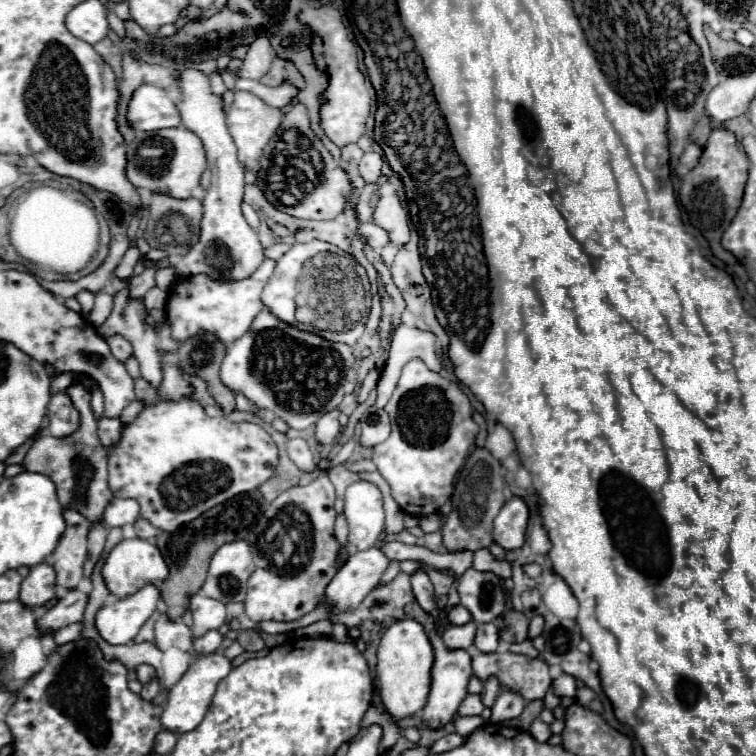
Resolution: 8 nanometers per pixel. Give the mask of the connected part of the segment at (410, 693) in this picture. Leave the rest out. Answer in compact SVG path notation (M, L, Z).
M401 619L385 629L377 649L377 685L381 703L393 717L405 719L423 709L429 697L433 659L433 645L419 621Z

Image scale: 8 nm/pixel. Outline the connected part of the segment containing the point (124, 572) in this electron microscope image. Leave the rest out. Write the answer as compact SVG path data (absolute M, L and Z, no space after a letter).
M129 539L129 541L121 541L107 557L107 563L103 565L103 577L105 583L109 587L109 591L117 597L127 597L131 593L135 593L139 587L147 585L147 583L161 583L163 579L167 579L169 575L169 567L163 561L161 551L157 549L155 543L145 541L145 539Z

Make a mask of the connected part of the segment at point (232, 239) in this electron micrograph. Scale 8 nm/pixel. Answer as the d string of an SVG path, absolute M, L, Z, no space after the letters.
M183 69L177 75L177 85L181 91L181 99L177 103L177 109L181 113L181 123L189 131L193 131L205 145L207 167L211 169L211 187L203 195L205 213L201 221L201 237L187 255L177 257L173 269L177 277L193 277L205 273L217 281L247 279L263 263L265 249L259 243L257 233L245 221L241 211L243 193L245 193L245 169L237 161L237 147L227 131L223 97L211 91L209 77L197 69Z

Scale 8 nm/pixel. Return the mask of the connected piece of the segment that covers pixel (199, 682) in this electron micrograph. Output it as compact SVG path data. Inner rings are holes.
M211 653L211 655L201 655L187 671L185 675L177 681L177 685L169 691L169 699L167 699L167 705L163 709L163 715L161 715L161 723L165 729L173 731L173 733L187 733L187 731L193 731L205 717L207 713L207 707L211 705L211 699L215 695L215 689L217 689L217 683L221 679L225 679L231 671L231 661L221 655L221 653Z

